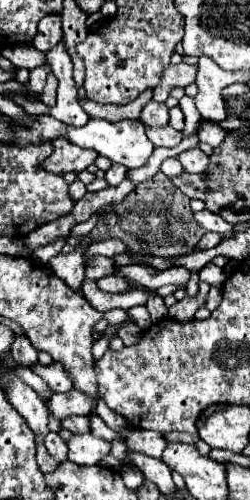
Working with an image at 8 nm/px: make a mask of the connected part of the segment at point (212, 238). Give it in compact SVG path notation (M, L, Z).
M207 232L197 244L195 251L202 251L205 249L211 249L218 245L222 241L223 237L219 233Z

